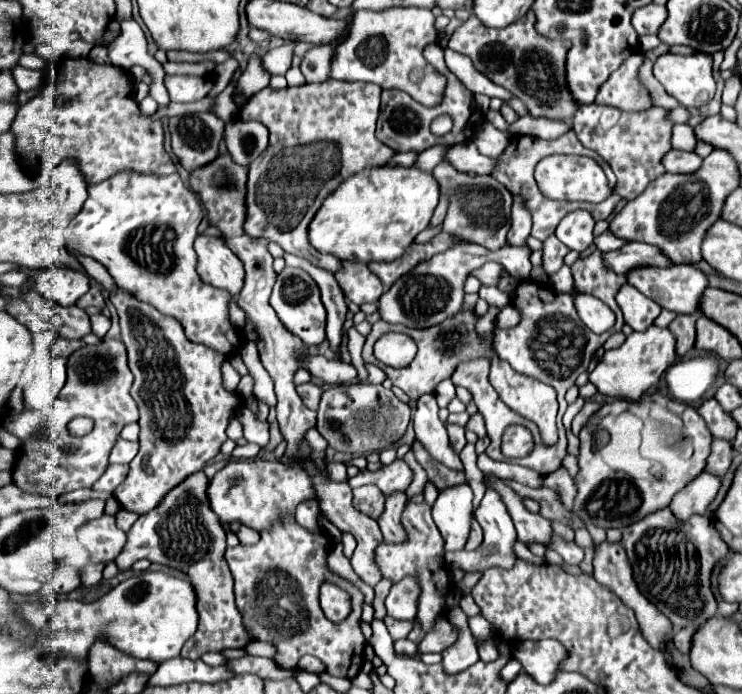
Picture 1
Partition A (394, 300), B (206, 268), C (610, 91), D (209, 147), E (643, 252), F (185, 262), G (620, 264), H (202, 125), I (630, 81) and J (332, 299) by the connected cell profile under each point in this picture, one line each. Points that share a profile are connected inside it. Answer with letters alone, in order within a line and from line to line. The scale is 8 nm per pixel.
A
B
C I
D H
E G
F
J

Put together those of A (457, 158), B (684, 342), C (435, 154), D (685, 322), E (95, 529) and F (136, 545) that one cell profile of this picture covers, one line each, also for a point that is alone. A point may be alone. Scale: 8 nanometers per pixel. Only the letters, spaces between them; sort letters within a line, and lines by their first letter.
A
B D
C
E
F

